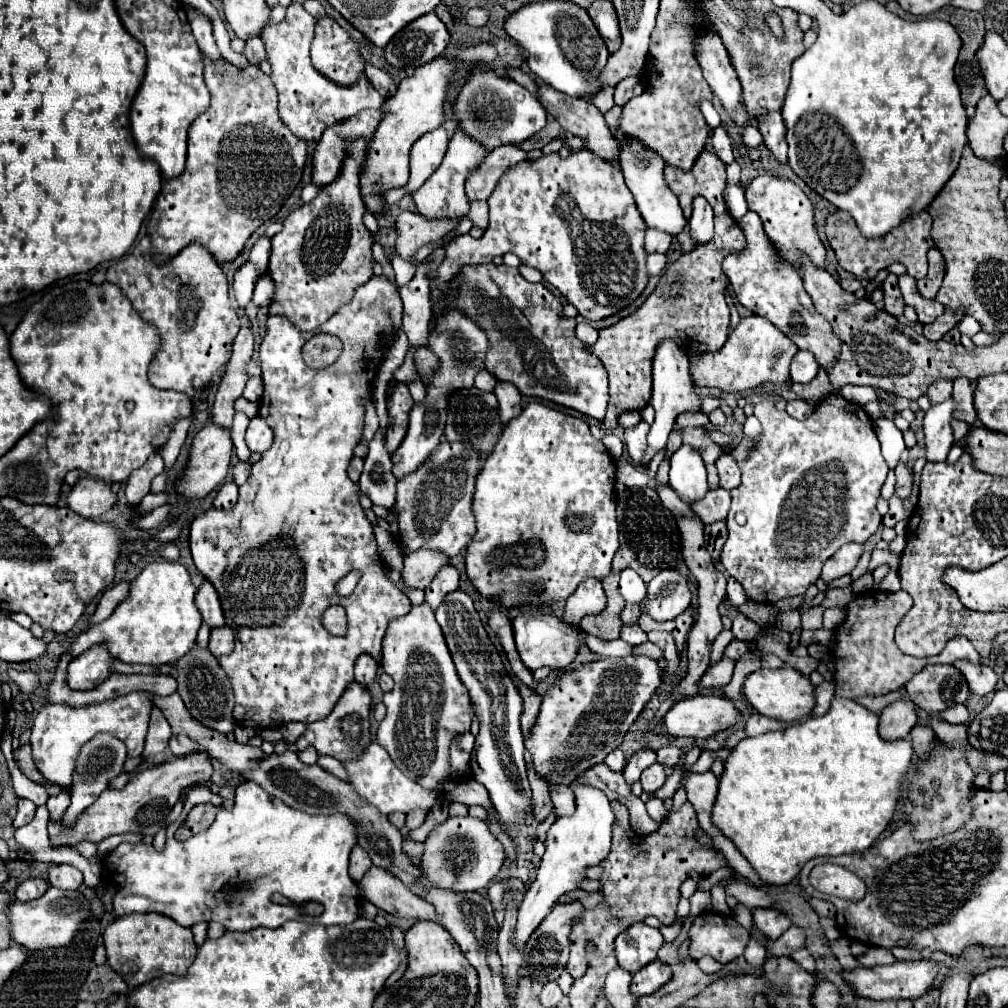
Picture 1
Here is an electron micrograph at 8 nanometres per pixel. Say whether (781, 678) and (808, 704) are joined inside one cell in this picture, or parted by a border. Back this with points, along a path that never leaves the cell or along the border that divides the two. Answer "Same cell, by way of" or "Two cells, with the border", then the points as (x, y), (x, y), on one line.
Same cell, by way of (788, 696)

